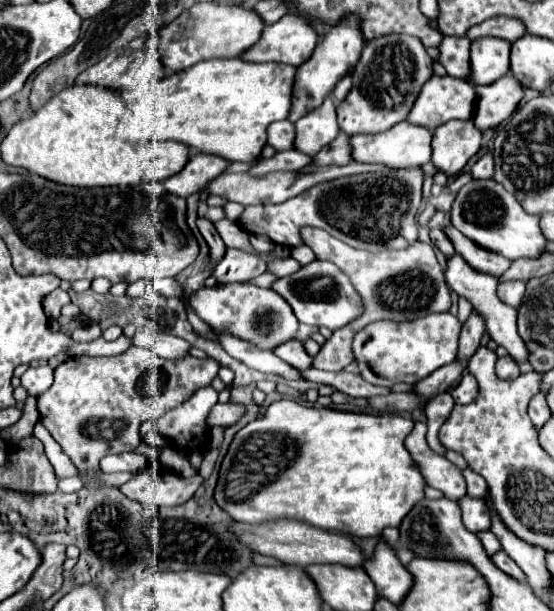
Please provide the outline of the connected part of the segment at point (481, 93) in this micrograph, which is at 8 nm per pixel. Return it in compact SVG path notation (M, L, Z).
M505 75L491 85L477 85L475 89L477 105L473 121L481 131L505 121L523 99L523 85L511 75Z

